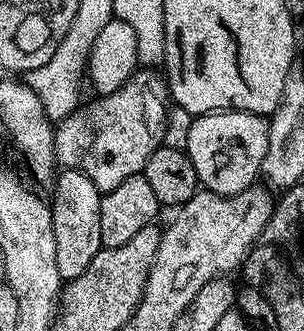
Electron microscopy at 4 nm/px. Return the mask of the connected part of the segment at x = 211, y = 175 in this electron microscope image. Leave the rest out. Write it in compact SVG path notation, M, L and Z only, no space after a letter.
M215 111L211 115L196 115L190 122L187 127L185 150L193 161L193 169L197 169L200 184L206 190L224 197L240 195L260 178L265 151L269 149L269 122L264 116L248 111Z

